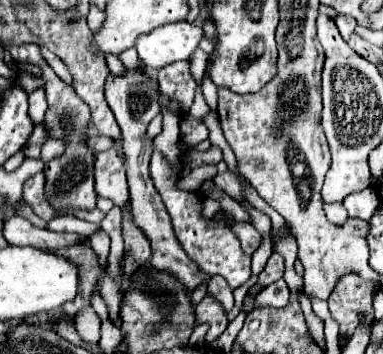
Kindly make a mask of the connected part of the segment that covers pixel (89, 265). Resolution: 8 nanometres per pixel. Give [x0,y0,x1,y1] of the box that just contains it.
[49,245,101,317]

